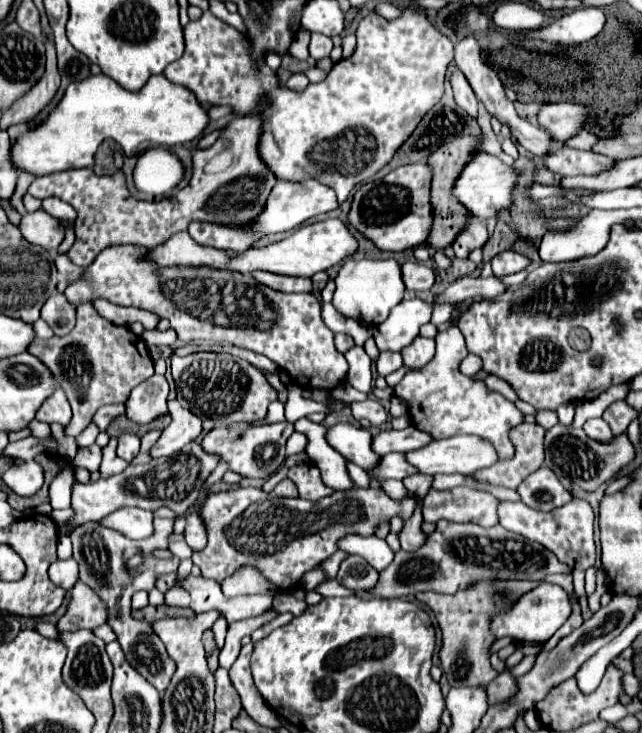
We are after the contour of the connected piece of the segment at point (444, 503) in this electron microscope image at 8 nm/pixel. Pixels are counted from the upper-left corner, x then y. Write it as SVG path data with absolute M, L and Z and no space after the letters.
M466 485L452 487L446 491L430 489L422 503L422 515L428 523L448 519L456 523L476 523L492 527L498 525L496 505L500 505L500 501L492 493Z

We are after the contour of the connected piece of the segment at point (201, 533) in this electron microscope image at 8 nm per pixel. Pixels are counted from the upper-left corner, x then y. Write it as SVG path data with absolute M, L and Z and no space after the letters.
M190 513L188 521L186 521L186 529L184 529L184 539L190 545L192 551L204 549L206 545L206 529L202 525L200 513Z

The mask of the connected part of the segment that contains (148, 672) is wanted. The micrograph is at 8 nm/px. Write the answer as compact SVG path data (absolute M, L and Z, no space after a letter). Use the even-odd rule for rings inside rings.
M90 521L90 523L84 523L82 527L78 527L70 535L72 547L74 547L74 559L80 567L80 581L84 581L92 591L96 591L96 595L108 605L108 625L116 633L118 643L122 645L122 651L126 653L128 663L144 679L148 679L148 683L152 683L158 691L164 691L168 687L172 673L176 669L176 663L170 659L166 645L154 633L152 625L132 617L130 599L132 599L134 591L145 590L148 592L153 589L158 573L172 573L177 570L180 564L179 558L173 556L170 559L155 559L152 555L154 549L168 547L168 537L166 537L168 531L170 531L170 527L158 525L154 537L144 539L144 541L130 541L124 535L120 535L118 531L104 529L96 521ZM134 555L142 555L144 561L137 568L128 569L126 563Z

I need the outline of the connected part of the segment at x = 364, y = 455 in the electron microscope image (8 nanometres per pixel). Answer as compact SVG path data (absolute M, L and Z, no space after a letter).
M336 423L328 427L326 441L332 449L344 455L348 461L362 469L372 469L378 463L378 455L370 449L372 433L362 427L354 427L350 423Z

